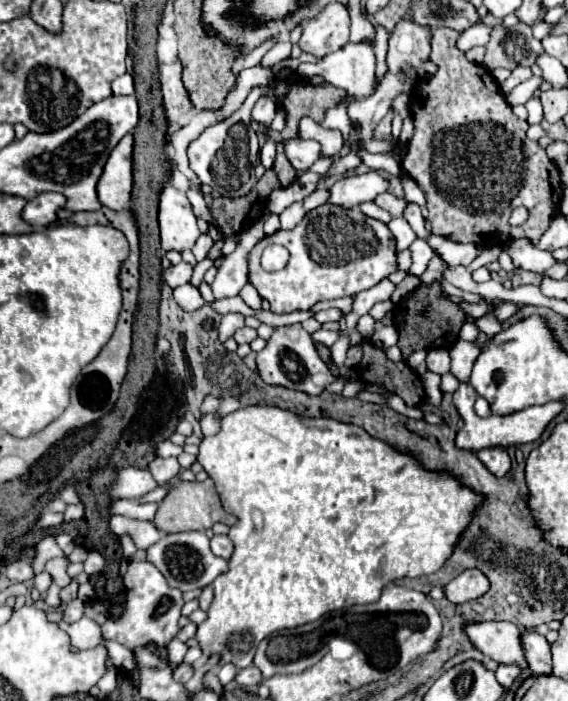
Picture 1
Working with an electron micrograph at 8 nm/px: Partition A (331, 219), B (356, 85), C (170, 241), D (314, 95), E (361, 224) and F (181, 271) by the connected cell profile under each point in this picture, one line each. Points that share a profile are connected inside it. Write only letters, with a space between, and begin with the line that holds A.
A E
B
C
D
F

